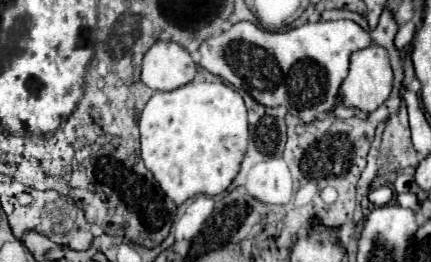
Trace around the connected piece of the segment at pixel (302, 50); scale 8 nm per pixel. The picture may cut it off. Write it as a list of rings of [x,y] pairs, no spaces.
[[[320,20],[316,24],[308,22],[308,24],[302,24],[300,28],[292,28],[284,32],[266,32],[252,22],[236,22],[228,32],[222,32],[202,42],[200,66],[210,74],[220,76],[232,88],[248,92],[258,104],[286,106],[290,114],[294,114],[296,118],[308,124],[308,122],[314,122],[316,118],[330,116],[332,110],[342,106],[340,86],[348,74],[350,56],[352,52],[368,48],[368,46],[370,46],[370,34],[352,20],[336,20],[336,22]]]

